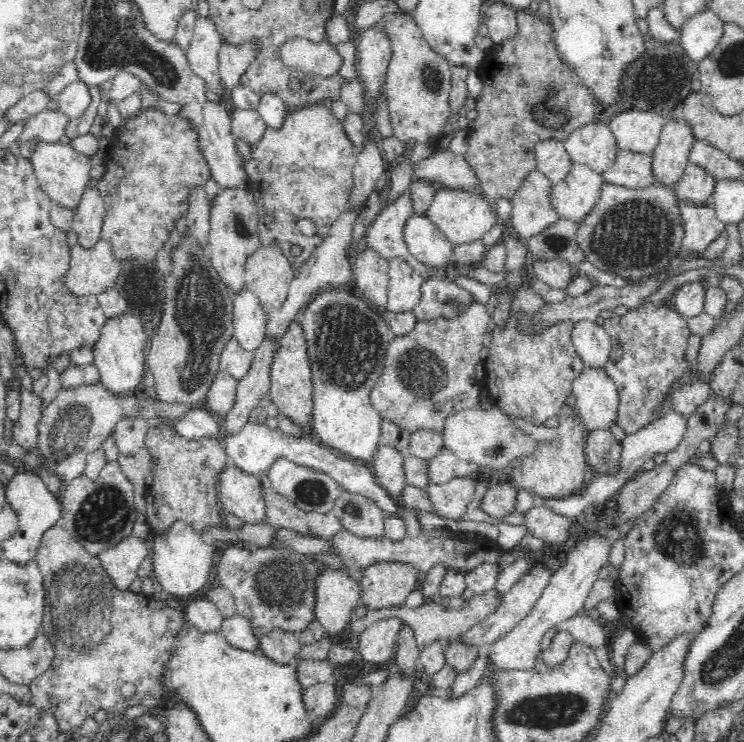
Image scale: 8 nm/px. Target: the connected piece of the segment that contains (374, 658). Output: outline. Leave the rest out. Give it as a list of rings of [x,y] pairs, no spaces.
[[[390,618],[379,619],[364,627],[354,645],[366,664],[389,664],[393,661],[401,626],[402,620]]]

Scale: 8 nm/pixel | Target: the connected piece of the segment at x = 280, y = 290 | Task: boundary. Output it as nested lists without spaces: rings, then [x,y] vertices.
[[[260,245],[246,257],[244,286],[258,296],[259,303],[266,313],[283,303],[287,297],[288,282],[294,277],[294,266],[290,258],[284,256],[284,250],[280,246]]]

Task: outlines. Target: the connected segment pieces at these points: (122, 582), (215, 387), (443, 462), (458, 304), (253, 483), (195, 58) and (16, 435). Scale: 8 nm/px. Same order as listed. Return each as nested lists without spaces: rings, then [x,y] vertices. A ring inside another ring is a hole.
[[[126,536],[118,544],[96,554],[99,565],[111,582],[120,590],[128,590],[138,577],[138,570],[147,557],[146,541],[136,536]]]
[[[218,370],[206,393],[206,406],[216,417],[224,415],[234,404],[237,380],[230,374]]]
[[[442,447],[427,460],[426,476],[429,483],[442,484],[453,478],[477,476],[480,466],[458,458],[451,450]]]
[[[436,273],[424,278],[420,288],[419,303],[412,310],[417,320],[440,315],[451,317],[474,299],[468,290],[456,285],[447,274]]]
[[[229,464],[219,472],[217,498],[222,510],[247,524],[258,524],[265,520],[265,500],[257,475]]]
[[[198,16],[191,44],[186,50],[187,62],[192,71],[205,80],[207,91],[217,95],[224,95],[218,61],[219,50],[223,45],[223,36],[218,31],[216,23],[210,17]]]
[[[22,388],[20,392],[19,415],[13,420],[10,428],[10,438],[13,445],[20,446],[25,450],[33,450],[35,446],[35,436],[37,435],[37,426],[40,411],[40,398],[34,396],[34,393],[28,392]]]

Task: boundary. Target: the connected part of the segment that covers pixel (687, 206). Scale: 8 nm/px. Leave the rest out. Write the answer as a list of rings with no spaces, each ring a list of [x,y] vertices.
[[[679,200],[678,208],[684,225],[682,244],[690,253],[701,253],[719,234],[725,232],[726,224],[716,216],[713,207]]]

